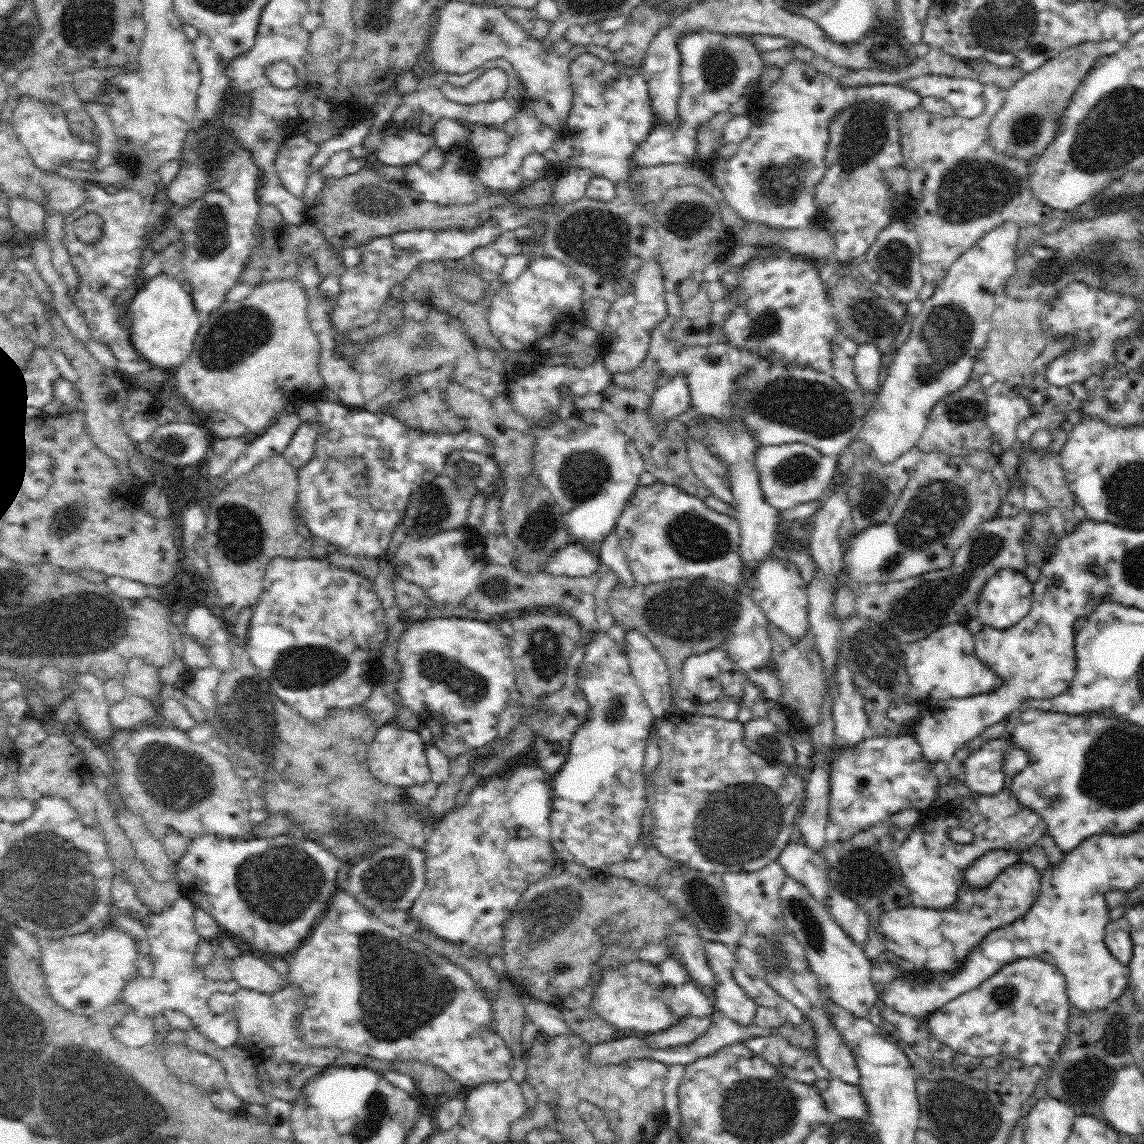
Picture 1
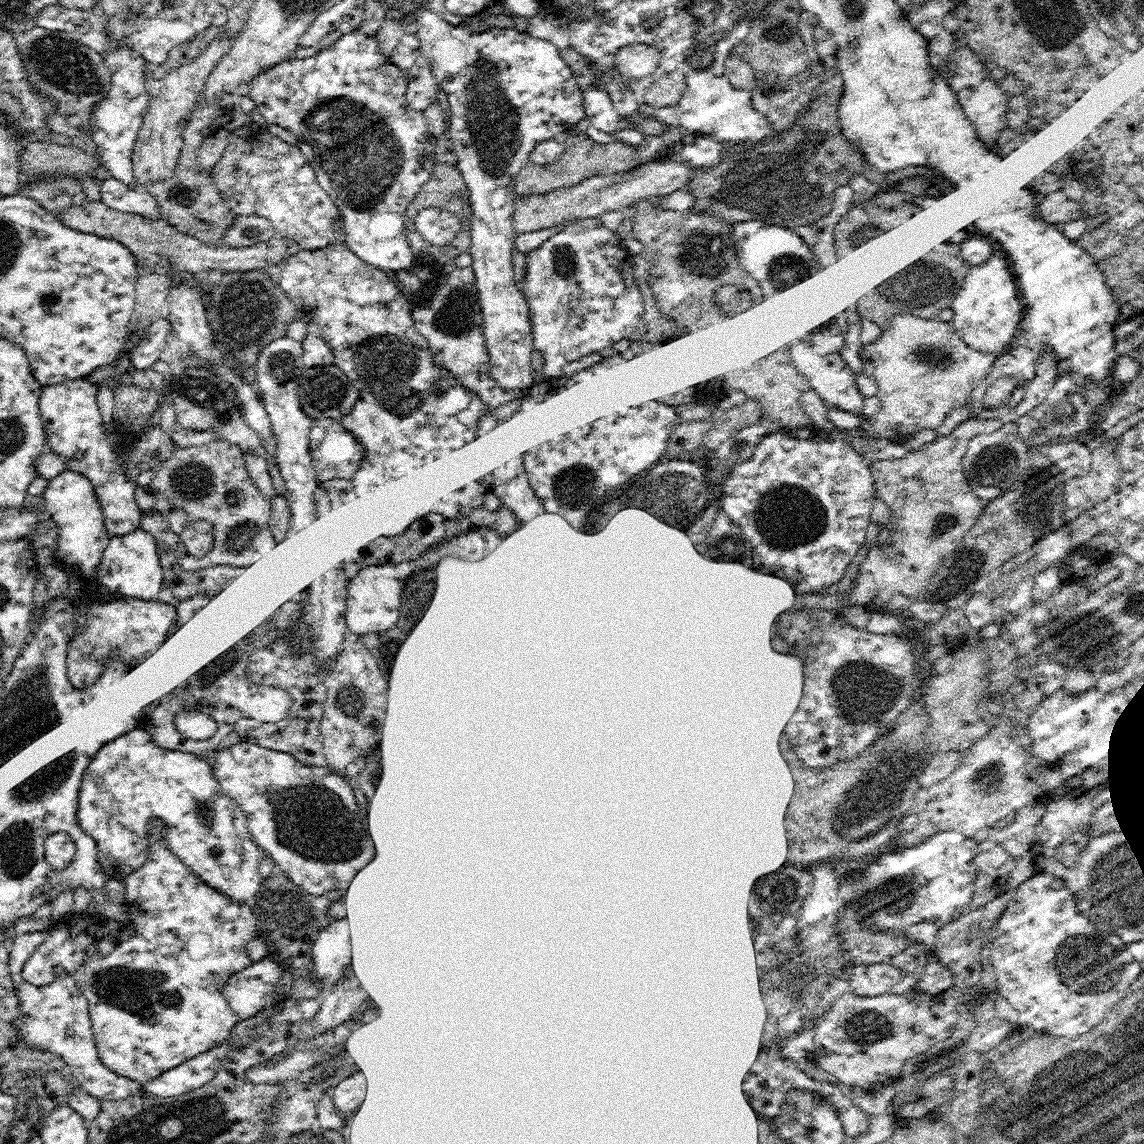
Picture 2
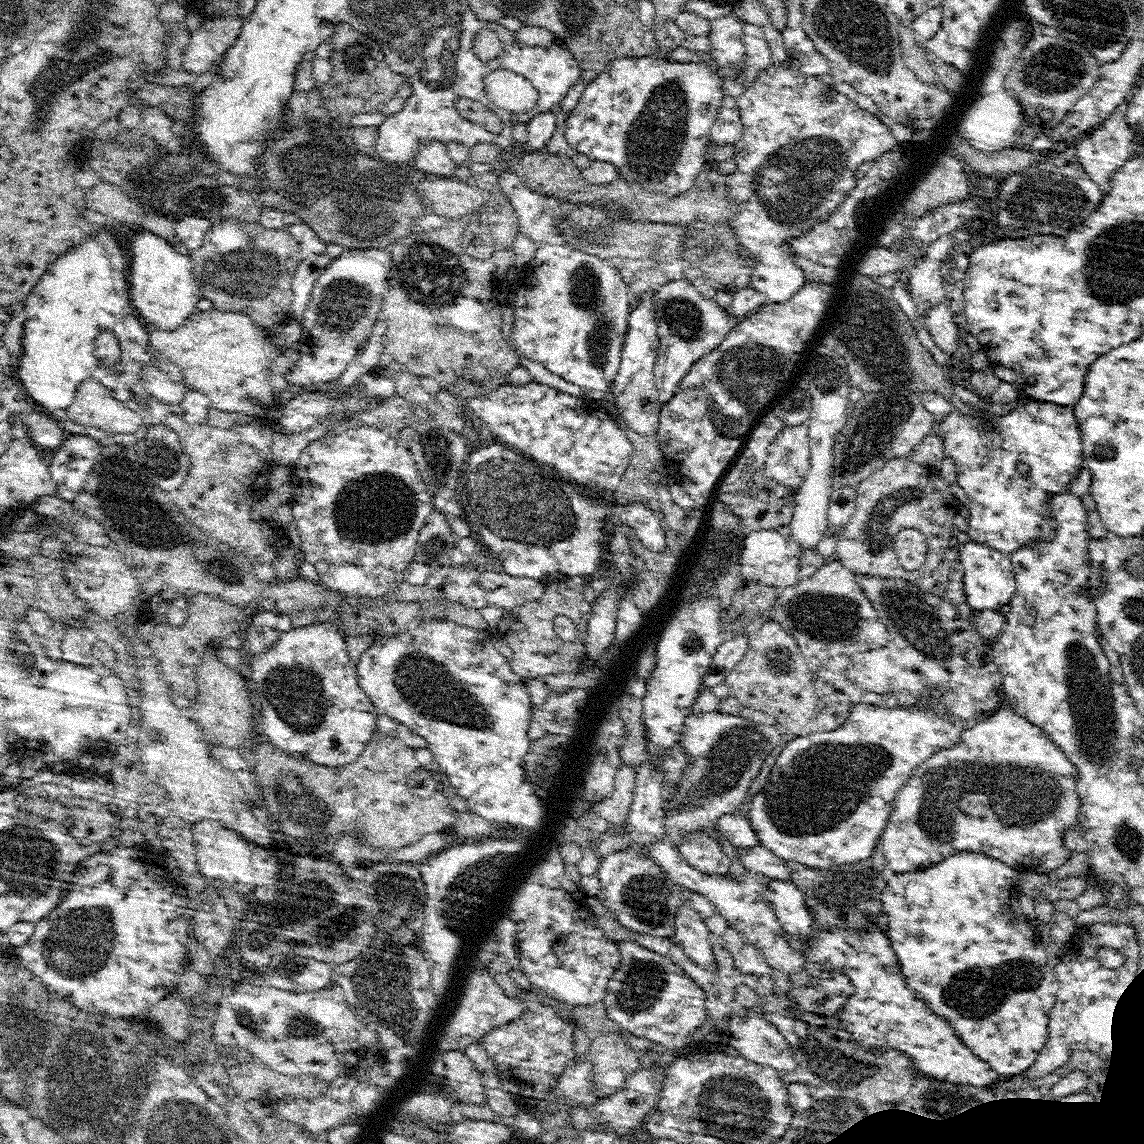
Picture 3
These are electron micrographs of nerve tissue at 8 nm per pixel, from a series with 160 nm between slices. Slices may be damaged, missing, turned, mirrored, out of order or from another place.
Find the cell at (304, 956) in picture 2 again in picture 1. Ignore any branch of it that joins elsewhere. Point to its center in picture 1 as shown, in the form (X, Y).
(866, 869)

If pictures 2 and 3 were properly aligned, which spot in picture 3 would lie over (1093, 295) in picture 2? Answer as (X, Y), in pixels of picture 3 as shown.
(61, 285)

